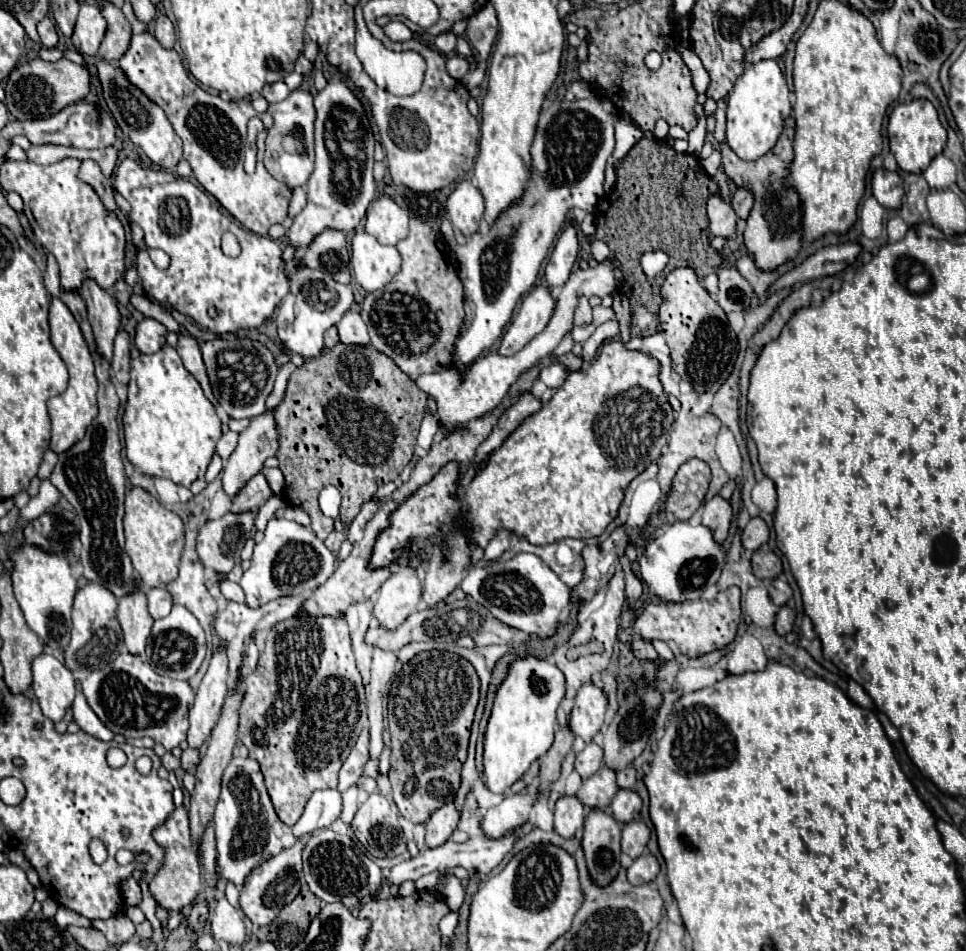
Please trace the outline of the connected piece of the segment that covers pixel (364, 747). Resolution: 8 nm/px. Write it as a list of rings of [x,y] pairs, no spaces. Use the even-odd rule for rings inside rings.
[[[365,728],[359,734],[355,746],[351,748],[351,754],[347,756],[347,760],[343,762],[343,766],[339,770],[339,786],[337,786],[337,790],[345,792],[349,786],[353,786],[359,780],[359,776],[363,774],[367,762],[369,762],[369,730]]]

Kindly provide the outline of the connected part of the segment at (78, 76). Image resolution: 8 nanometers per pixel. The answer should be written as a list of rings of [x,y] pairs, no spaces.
[[[35,58],[17,66],[7,80],[5,86],[5,106],[17,120],[37,120],[49,118],[61,112],[65,106],[83,100],[89,92],[89,72],[71,60],[57,60],[57,62],[43,62]]]

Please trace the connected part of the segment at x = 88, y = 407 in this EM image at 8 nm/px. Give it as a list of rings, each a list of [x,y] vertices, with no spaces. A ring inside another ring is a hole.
[[[51,298],[49,326],[51,326],[51,342],[53,342],[55,350],[59,352],[59,356],[63,358],[63,362],[65,362],[65,366],[69,370],[69,386],[67,386],[67,390],[47,402],[51,424],[53,424],[51,450],[55,454],[61,454],[61,452],[69,450],[69,446],[73,446],[75,442],[79,442],[85,436],[87,426],[97,416],[97,380],[95,380],[93,360],[91,360],[89,348],[85,344],[85,338],[83,338],[83,334],[79,330],[79,324],[73,318],[73,314],[69,312],[69,308],[59,298]]]

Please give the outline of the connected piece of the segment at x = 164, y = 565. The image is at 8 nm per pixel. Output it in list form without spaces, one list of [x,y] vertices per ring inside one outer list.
[[[131,488],[125,496],[125,540],[127,540],[127,554],[133,562],[133,568],[141,576],[143,584],[147,588],[165,586],[177,578],[179,558],[183,554],[185,546],[185,526],[181,518],[159,504],[157,498],[153,498],[143,488]]]

